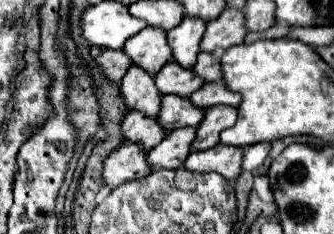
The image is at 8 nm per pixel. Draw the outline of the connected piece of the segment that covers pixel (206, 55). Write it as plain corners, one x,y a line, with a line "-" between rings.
200,52
198,62
194,66
194,72
202,76
206,82
220,80
222,78
222,68
220,68
220,58
214,52

